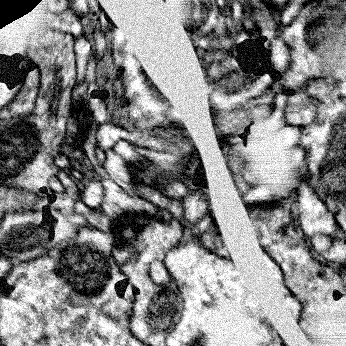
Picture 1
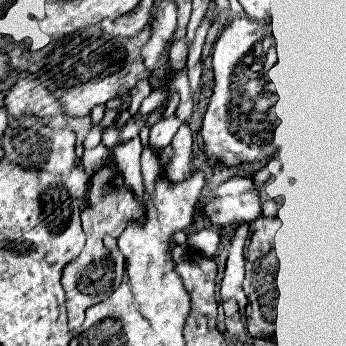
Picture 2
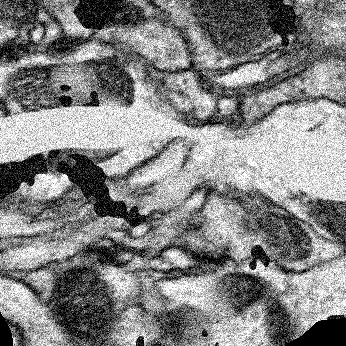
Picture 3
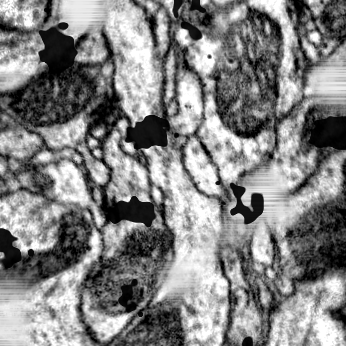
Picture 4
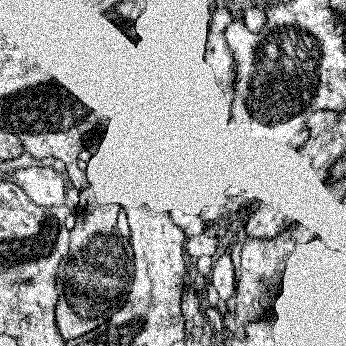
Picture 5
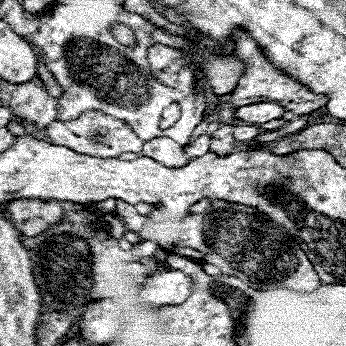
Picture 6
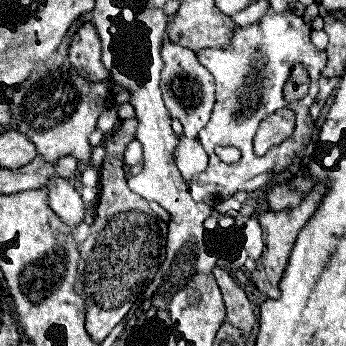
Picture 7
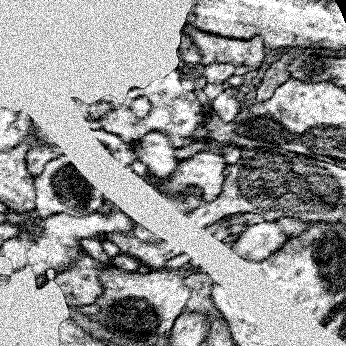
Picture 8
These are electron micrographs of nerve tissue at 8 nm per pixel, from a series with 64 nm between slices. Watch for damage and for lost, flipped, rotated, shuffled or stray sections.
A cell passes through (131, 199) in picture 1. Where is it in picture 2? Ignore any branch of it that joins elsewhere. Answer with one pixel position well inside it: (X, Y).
(128, 157)

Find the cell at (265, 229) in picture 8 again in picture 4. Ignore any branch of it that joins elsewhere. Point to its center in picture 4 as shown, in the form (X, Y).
(63, 182)

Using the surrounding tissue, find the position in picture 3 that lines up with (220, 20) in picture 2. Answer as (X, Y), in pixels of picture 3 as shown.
(17, 205)

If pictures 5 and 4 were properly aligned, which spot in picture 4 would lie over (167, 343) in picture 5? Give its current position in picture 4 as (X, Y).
(216, 304)

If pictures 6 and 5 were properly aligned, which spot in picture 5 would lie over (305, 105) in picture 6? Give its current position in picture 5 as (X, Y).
(230, 314)

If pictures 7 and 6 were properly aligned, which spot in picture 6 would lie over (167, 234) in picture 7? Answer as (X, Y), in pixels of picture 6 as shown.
(228, 200)

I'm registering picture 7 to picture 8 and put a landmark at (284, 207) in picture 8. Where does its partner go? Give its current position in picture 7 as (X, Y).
(95, 242)

